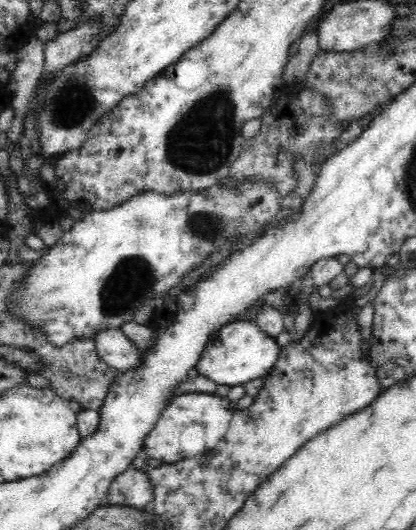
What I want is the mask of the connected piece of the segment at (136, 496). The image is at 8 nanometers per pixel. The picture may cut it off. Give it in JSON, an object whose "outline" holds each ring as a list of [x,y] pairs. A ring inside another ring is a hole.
{"outline":[[[129,466],[119,477],[115,477],[111,485],[111,505],[137,507],[141,509],[145,503],[154,499],[152,484],[145,472]]]}

